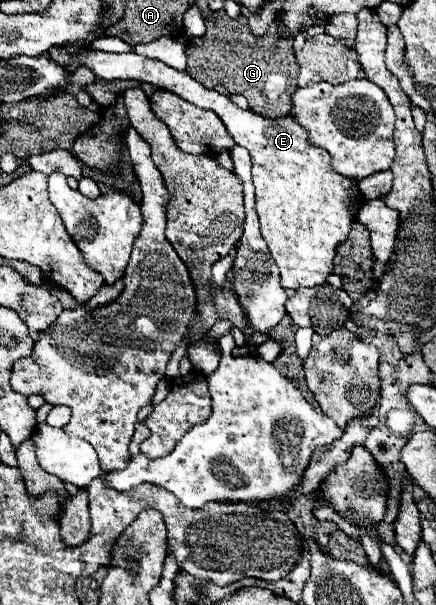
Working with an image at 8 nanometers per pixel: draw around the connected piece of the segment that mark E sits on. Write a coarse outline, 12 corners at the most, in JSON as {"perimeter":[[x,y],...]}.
{"perimeter":[[48,51],[214,111],[252,157],[282,287],[324,285],[364,197],[292,117],[138,53]]}

